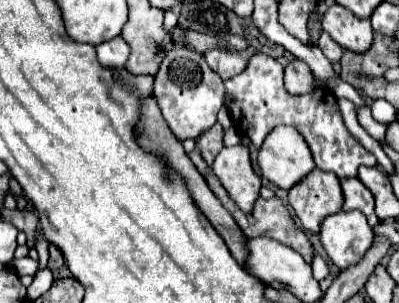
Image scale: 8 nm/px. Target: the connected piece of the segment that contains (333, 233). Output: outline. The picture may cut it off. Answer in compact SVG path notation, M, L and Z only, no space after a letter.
M336 212L322 222L320 240L328 258L340 270L346 270L366 254L374 232L362 212Z

